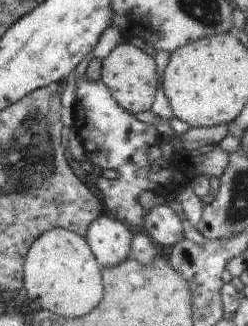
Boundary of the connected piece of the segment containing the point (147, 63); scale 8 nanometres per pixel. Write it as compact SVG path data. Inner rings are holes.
M126 42L113 49L111 54L104 59L104 63L103 79L114 92L119 104L136 115L151 111L155 104L155 96L159 92L159 70L157 70L155 57Z

